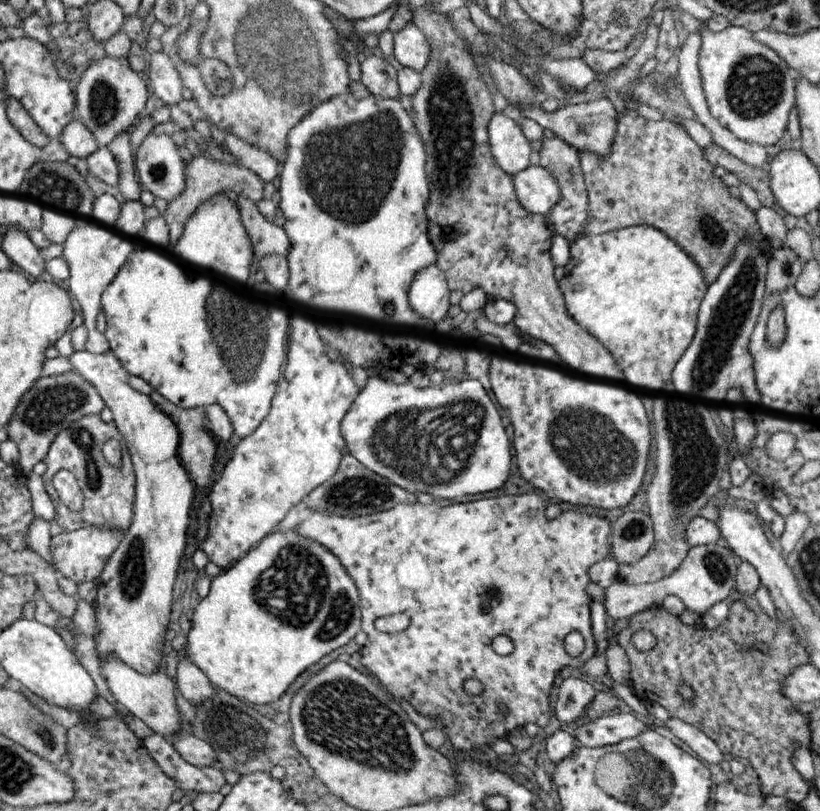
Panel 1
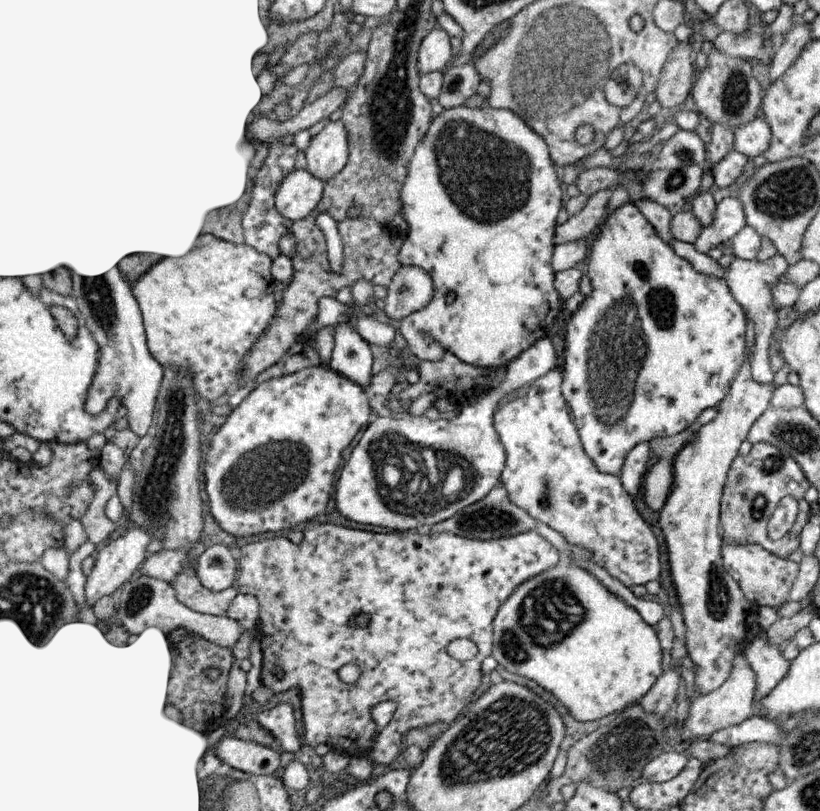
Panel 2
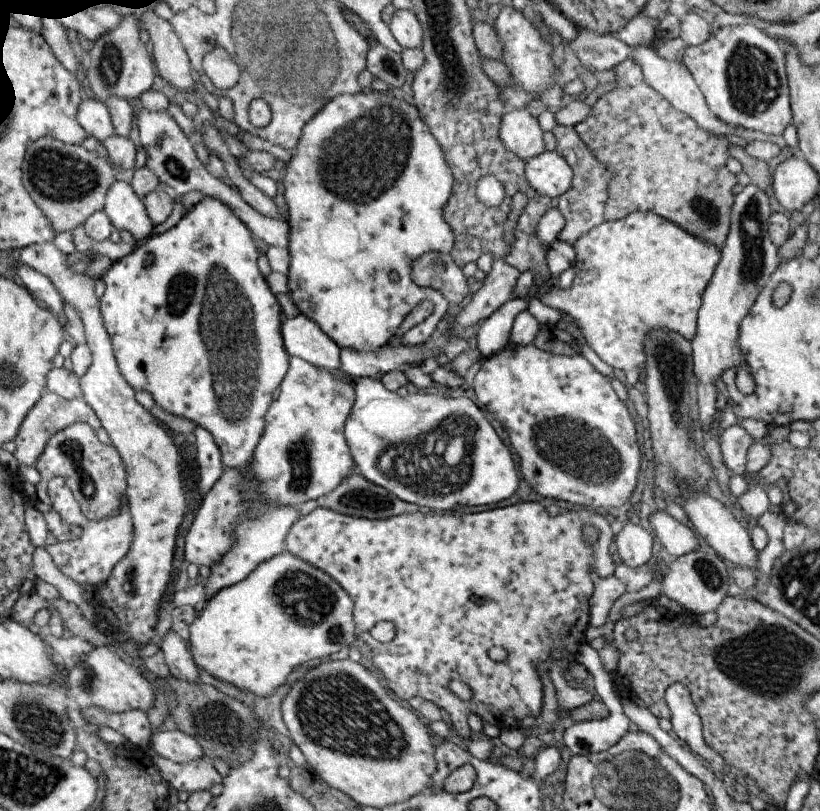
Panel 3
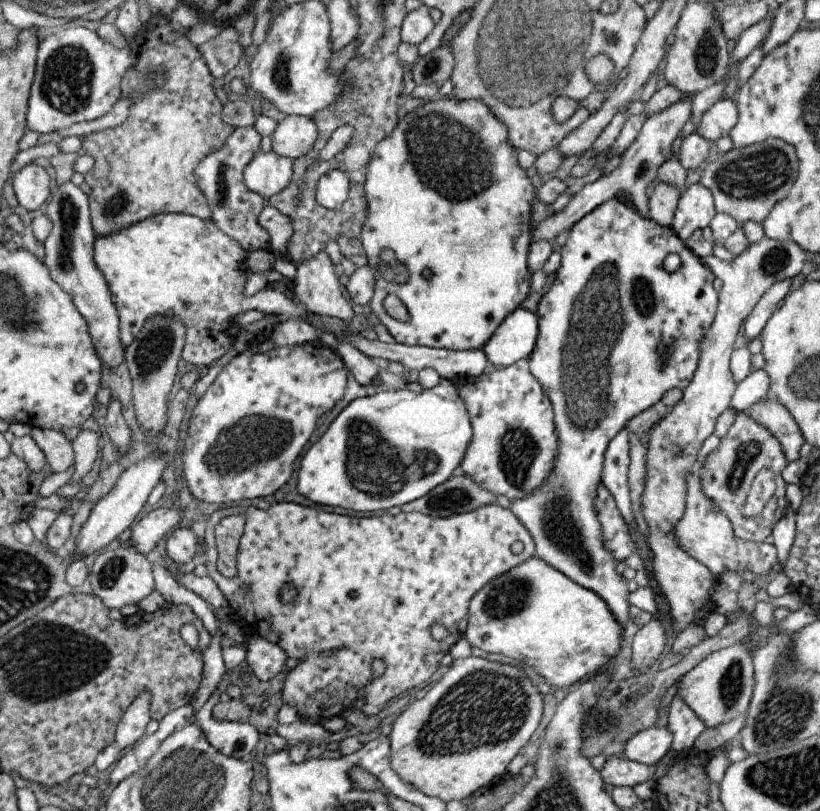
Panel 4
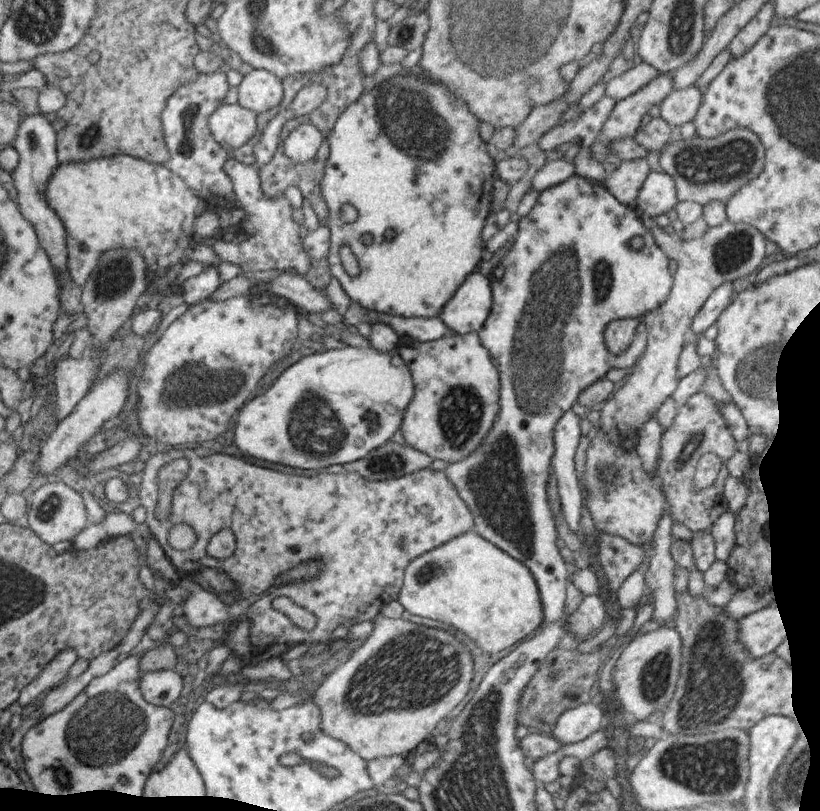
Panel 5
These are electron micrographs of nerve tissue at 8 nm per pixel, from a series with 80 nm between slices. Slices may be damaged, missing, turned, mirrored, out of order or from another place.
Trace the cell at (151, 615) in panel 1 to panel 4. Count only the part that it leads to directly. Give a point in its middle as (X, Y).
(672, 447)

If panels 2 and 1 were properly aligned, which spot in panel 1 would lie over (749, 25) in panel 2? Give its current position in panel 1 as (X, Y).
(91, 19)

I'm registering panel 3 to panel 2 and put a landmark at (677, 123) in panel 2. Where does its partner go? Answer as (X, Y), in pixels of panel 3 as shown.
(167, 106)

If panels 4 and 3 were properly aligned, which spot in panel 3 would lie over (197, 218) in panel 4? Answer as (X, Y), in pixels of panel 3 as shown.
(622, 218)

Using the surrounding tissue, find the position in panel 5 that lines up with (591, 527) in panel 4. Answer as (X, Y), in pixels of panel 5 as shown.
(530, 502)

